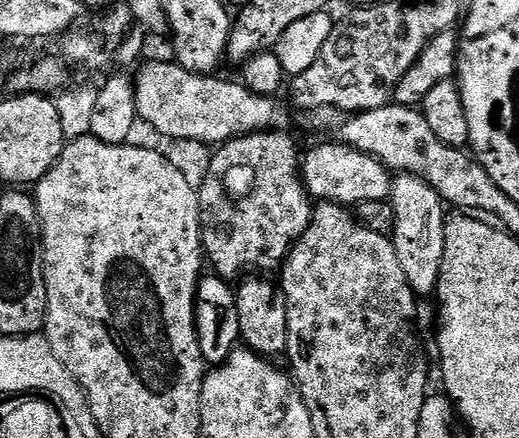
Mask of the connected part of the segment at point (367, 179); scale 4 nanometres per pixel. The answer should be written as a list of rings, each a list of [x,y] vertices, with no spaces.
[[[341,142],[322,144],[305,153],[300,164],[302,181],[311,197],[318,202],[357,206],[369,200],[385,200],[392,192],[392,173],[374,156]]]

